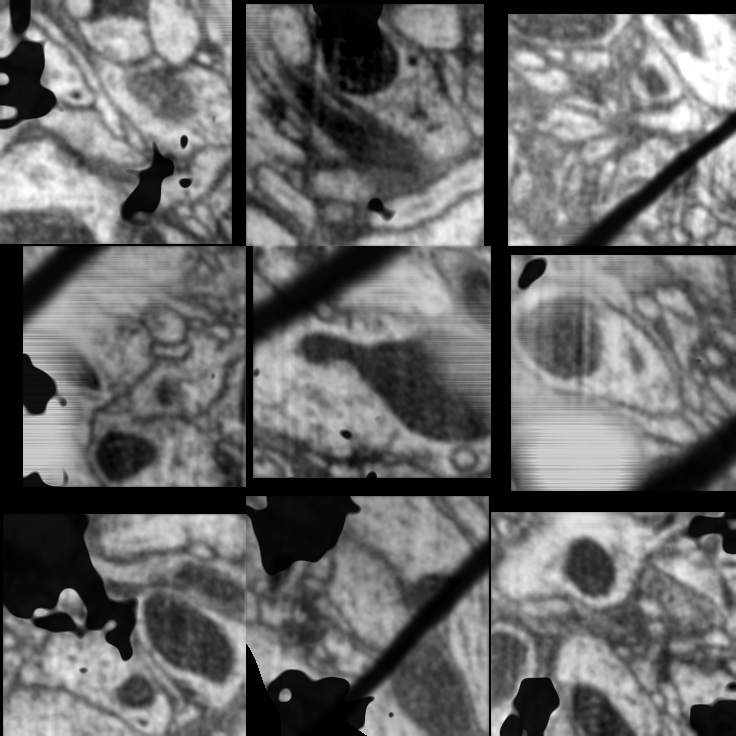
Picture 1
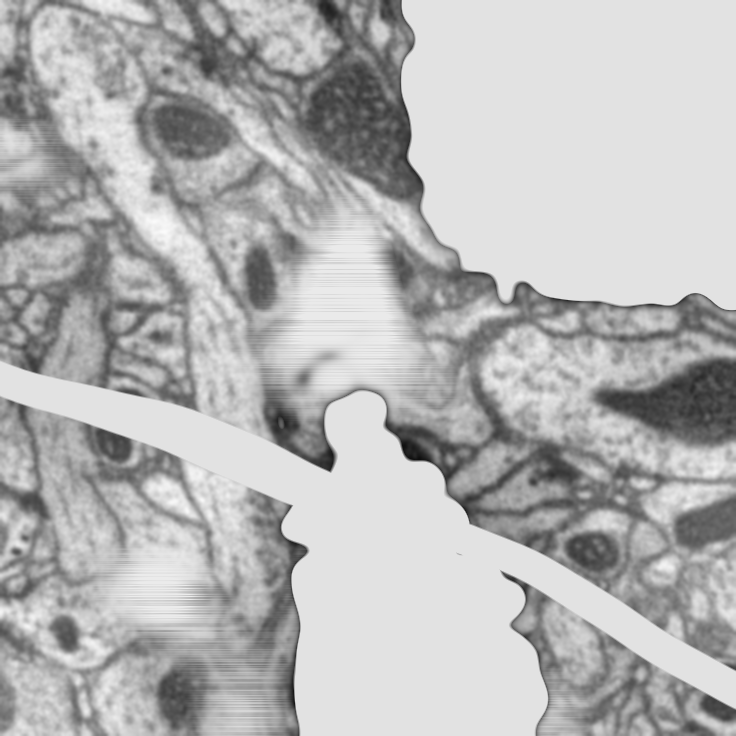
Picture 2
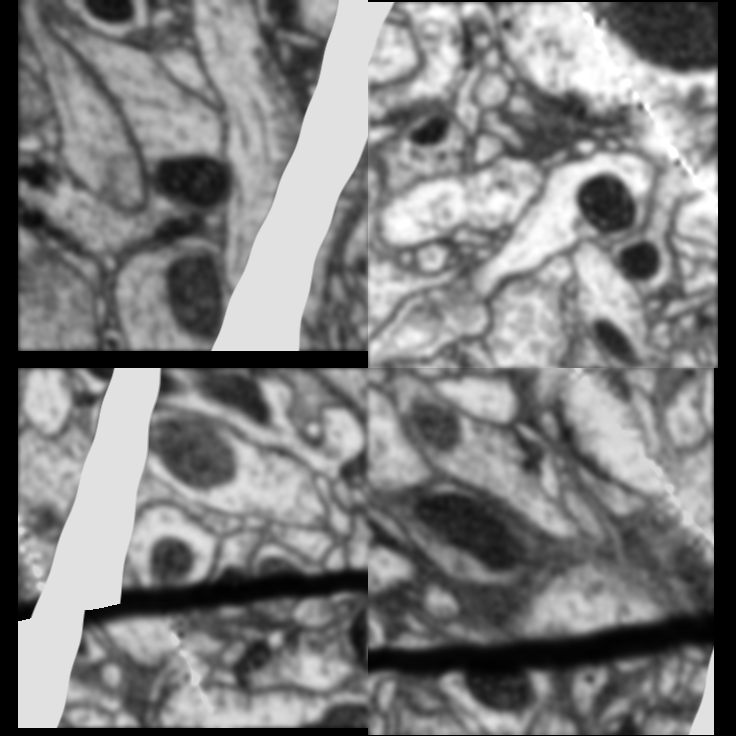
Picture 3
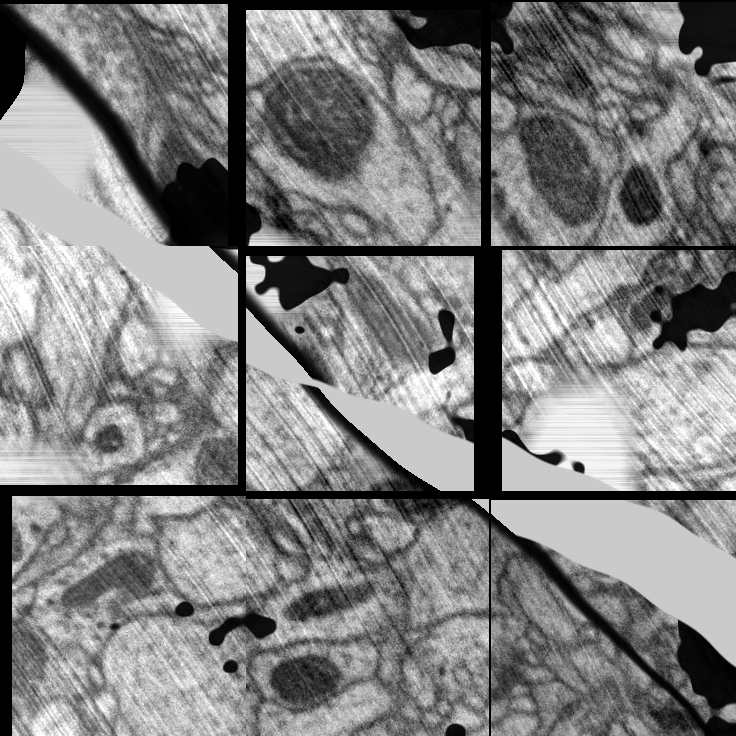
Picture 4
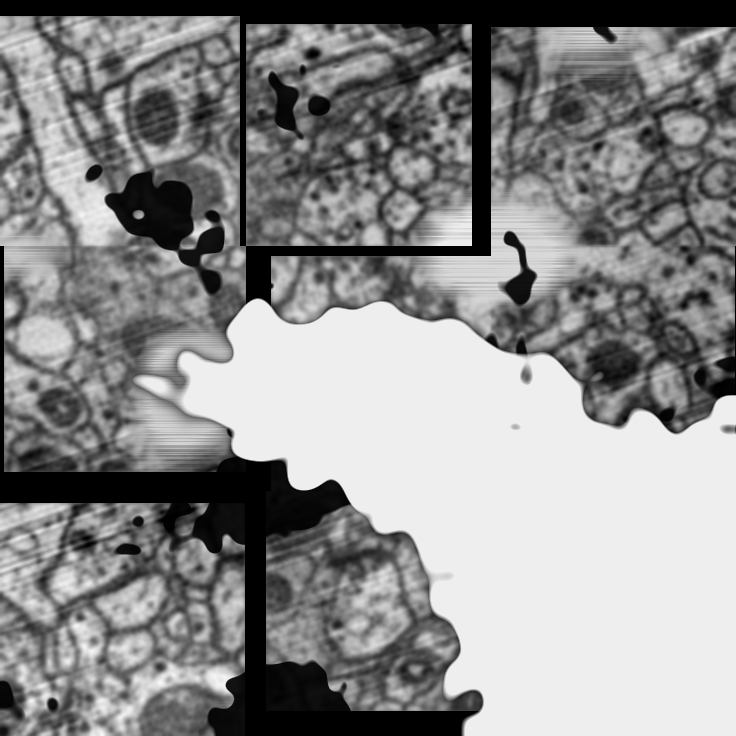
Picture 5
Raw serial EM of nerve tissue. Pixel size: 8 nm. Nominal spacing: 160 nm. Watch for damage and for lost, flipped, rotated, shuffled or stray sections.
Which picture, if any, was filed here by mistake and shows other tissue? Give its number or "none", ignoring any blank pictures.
5

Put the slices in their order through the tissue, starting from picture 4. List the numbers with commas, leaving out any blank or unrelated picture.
4, 2, 3, 1

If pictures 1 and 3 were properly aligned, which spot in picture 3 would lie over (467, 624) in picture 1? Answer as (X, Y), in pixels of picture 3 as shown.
(240, 246)

